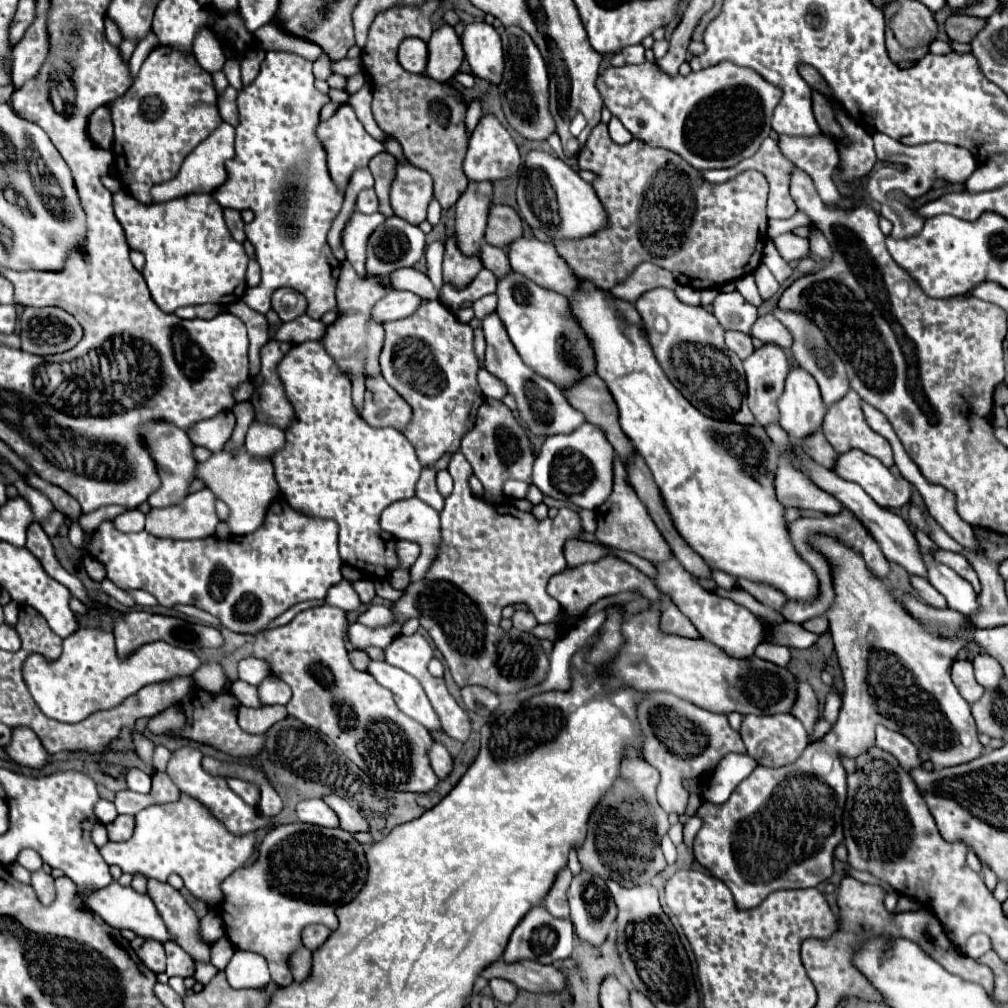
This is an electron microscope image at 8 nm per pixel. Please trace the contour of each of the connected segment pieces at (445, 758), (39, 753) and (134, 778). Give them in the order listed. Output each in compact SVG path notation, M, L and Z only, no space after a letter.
M435 741L433 747L431 747L431 755L429 757L431 757L431 767L433 767L435 775L439 779L447 779L449 773L453 771L453 759L451 759L449 751L439 741Z
M13 727L11 741L3 749L13 761L33 767L33 769L43 767L49 759L49 755L45 755L45 749L43 749L39 737L29 727Z
M137 767L125 769L125 783L127 783L127 789L137 791L137 793L149 793L151 789L151 777Z

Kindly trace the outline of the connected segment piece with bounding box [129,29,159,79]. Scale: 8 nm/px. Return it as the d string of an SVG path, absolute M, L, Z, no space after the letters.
M151 29L147 37L136 46L131 56L131 61L129 61L129 69L131 69L131 77L133 77L133 79L137 77L137 73L139 73L141 63L145 61L145 57L158 46L159 41Z

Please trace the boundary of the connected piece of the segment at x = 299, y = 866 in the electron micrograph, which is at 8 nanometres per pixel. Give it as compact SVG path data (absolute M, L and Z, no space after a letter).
M291 823L291 825L275 825L269 835L261 843L261 855L255 865L241 867L233 871L223 881L225 905L219 909L223 923L227 927L227 937L235 945L235 949L253 951L267 959L271 979L287 987L293 983L293 975L289 969L289 955L295 953L301 945L301 933L311 923L321 923L331 931L337 929L335 909L339 901L351 901L363 889L367 879L367 859L363 845L345 829L325 829L307 823Z

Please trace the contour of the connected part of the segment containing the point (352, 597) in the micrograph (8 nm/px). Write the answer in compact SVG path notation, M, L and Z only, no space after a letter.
M341 581L341 583L333 585L327 591L325 603L333 605L333 607L339 607L343 611L357 611L361 607L361 599L359 599L357 591L353 589L353 585L349 581Z

